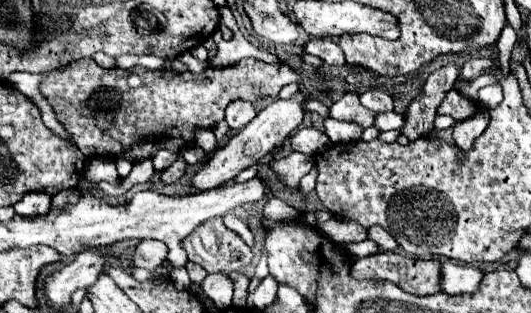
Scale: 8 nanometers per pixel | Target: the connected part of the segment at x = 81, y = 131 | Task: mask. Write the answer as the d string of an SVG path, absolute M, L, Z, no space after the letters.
M80 59L80 61L66 65L64 71L58 71L58 69L50 71L44 77L40 91L54 107L58 123L64 125L64 129L70 133L72 141L76 141L78 149L86 157L110 155L114 159L124 157L130 161L140 161L146 157L154 157L154 153L160 149L168 149L168 151L178 153L184 145L194 141L196 127L210 129L214 123L222 121L224 109L230 101L246 99L246 101L258 103L262 99L276 97L284 85L296 83L300 79L302 79L300 73L290 69L286 63L268 65L268 63L258 61L258 59L242 59L236 65L230 65L224 69L208 67L202 73L190 73L190 71L176 73L172 69L150 71L144 67L102 69L92 59Z

